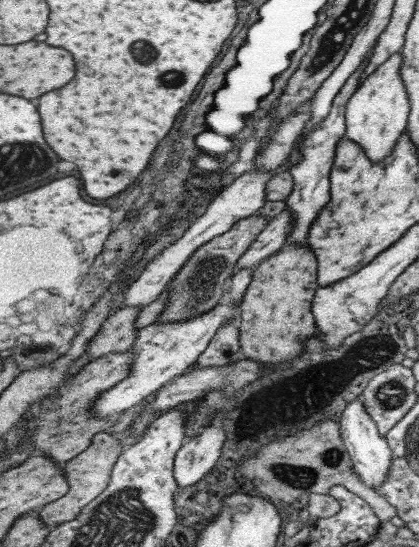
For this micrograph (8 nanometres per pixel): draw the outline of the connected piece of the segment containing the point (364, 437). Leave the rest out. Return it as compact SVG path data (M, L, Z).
M359 397L347 402L347 406L343 408L337 424L337 435L340 438L341 446L348 452L359 482L370 489L381 486L385 482L389 466L391 466L391 449L387 446L384 438L379 437L377 428L364 410Z

